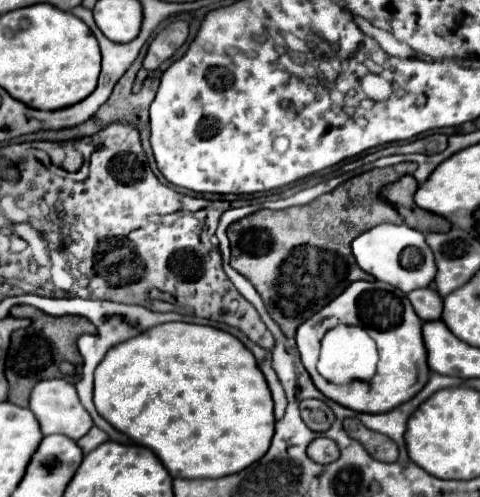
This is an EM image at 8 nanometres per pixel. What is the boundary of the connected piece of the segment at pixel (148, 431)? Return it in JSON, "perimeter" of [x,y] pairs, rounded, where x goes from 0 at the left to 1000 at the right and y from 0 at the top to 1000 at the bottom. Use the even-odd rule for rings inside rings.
{"perimeter":[[[350,648],[350,652],[321,656],[308,668],[296,668],[292,676],[271,680],[254,692],[229,700],[196,748],[196,813],[200,813],[204,833],[221,849],[229,849],[246,869],[263,873],[283,893],[313,901],[338,926],[338,934],[346,938],[346,946],[354,950],[358,962],[458,962],[458,958],[475,958],[475,954],[492,954],[492,950],[508,946],[513,938],[542,926],[542,918],[563,901],[571,849],[575,849],[571,845],[571,809],[558,789],[558,773],[554,773],[546,748],[538,744],[538,732],[533,732],[525,708],[496,680],[488,680],[475,668],[450,664],[442,656],[388,652],[388,648]]]}

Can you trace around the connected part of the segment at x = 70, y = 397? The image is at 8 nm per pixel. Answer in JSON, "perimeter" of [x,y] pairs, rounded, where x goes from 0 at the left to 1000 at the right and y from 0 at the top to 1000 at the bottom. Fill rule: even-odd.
{"perimeter":[[[129,761],[88,765],[83,773],[75,773],[71,785],[67,785],[67,797],[63,797],[63,825],[71,829],[92,877],[100,877],[100,873],[133,873],[133,877],[142,877],[150,885],[167,885],[192,861],[192,841],[175,825],[175,817],[167,813],[154,773],[146,773],[146,769],[129,765]]]}

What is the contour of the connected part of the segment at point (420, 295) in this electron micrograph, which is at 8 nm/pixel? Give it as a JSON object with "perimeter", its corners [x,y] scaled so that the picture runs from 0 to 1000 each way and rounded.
{"perimeter":[[[871,579],[850,592],[850,604],[858,608],[867,632],[892,648],[892,644],[913,644],[921,636],[921,600],[908,584],[900,579]]]}

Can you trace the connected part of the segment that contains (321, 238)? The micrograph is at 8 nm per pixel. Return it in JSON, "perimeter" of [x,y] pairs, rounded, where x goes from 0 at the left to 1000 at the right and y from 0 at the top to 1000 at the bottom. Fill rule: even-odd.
{"perimeter":[[[838,326],[808,338],[775,338],[721,362],[692,386],[671,390],[650,410],[608,414],[596,423],[538,423],[475,459],[483,539],[525,567],[592,676],[608,680],[633,644],[692,608],[733,567],[779,563],[779,555],[746,539],[729,491],[746,471],[771,463],[783,451],[842,447],[842,439],[829,427],[817,427],[817,414],[792,402],[788,390],[796,374],[825,366],[833,354],[858,350],[863,342],[863,326]],[[617,499],[642,499],[642,507],[650,507],[650,539],[658,539],[658,547],[650,547],[650,596],[642,596],[642,604],[625,604],[625,612],[600,612],[600,604],[583,604],[583,531],[592,531],[592,523],[600,523]]]}

